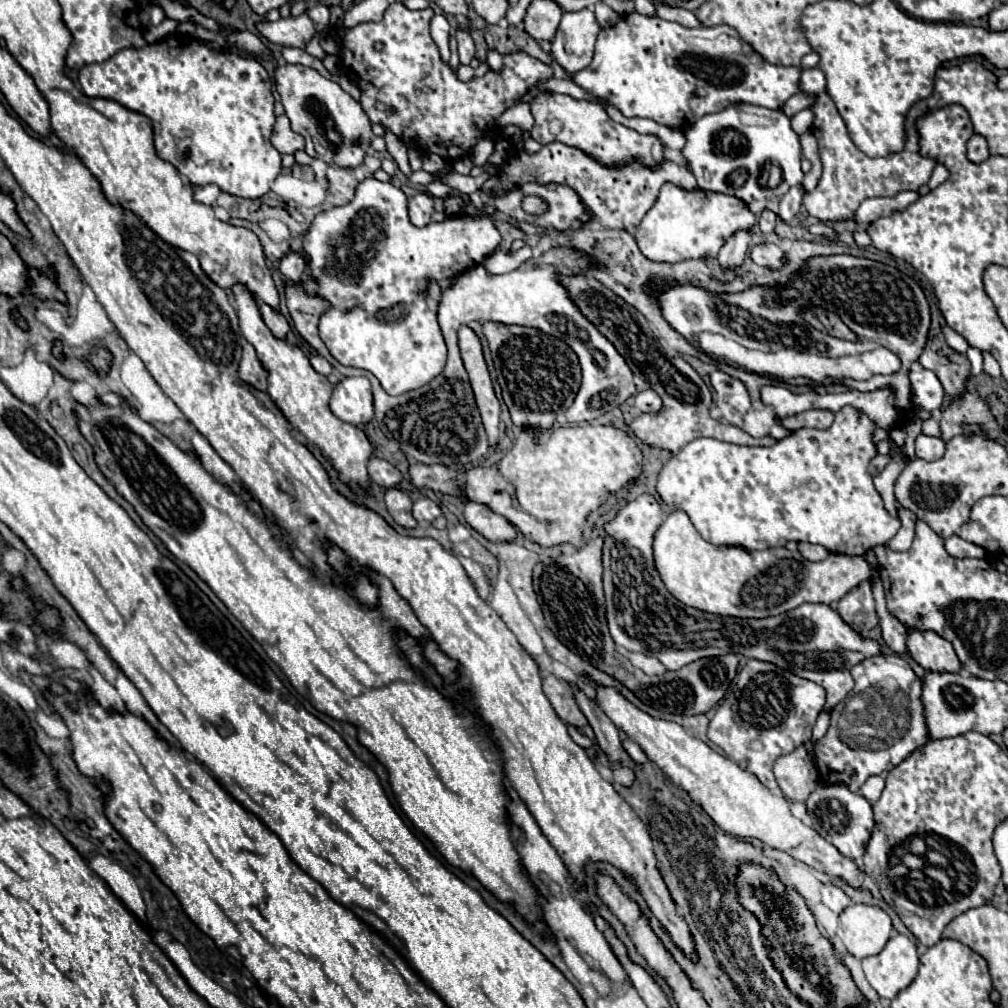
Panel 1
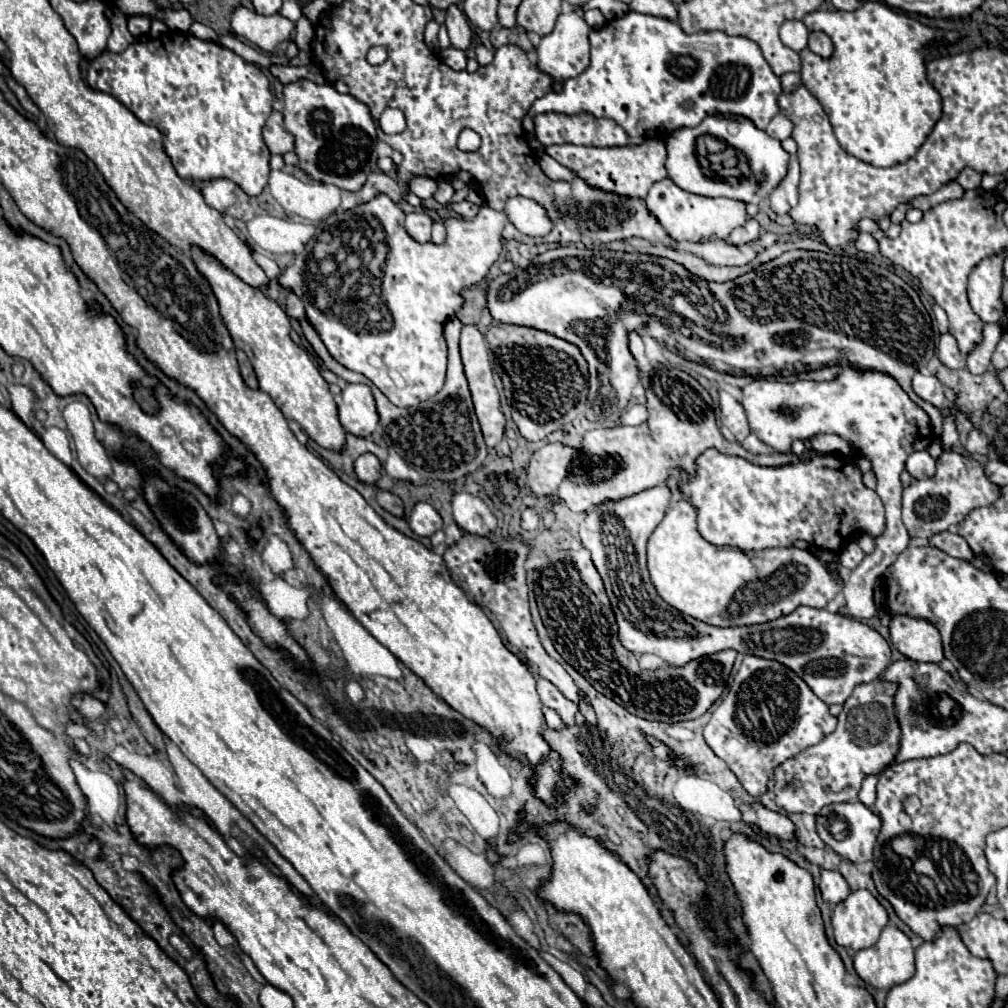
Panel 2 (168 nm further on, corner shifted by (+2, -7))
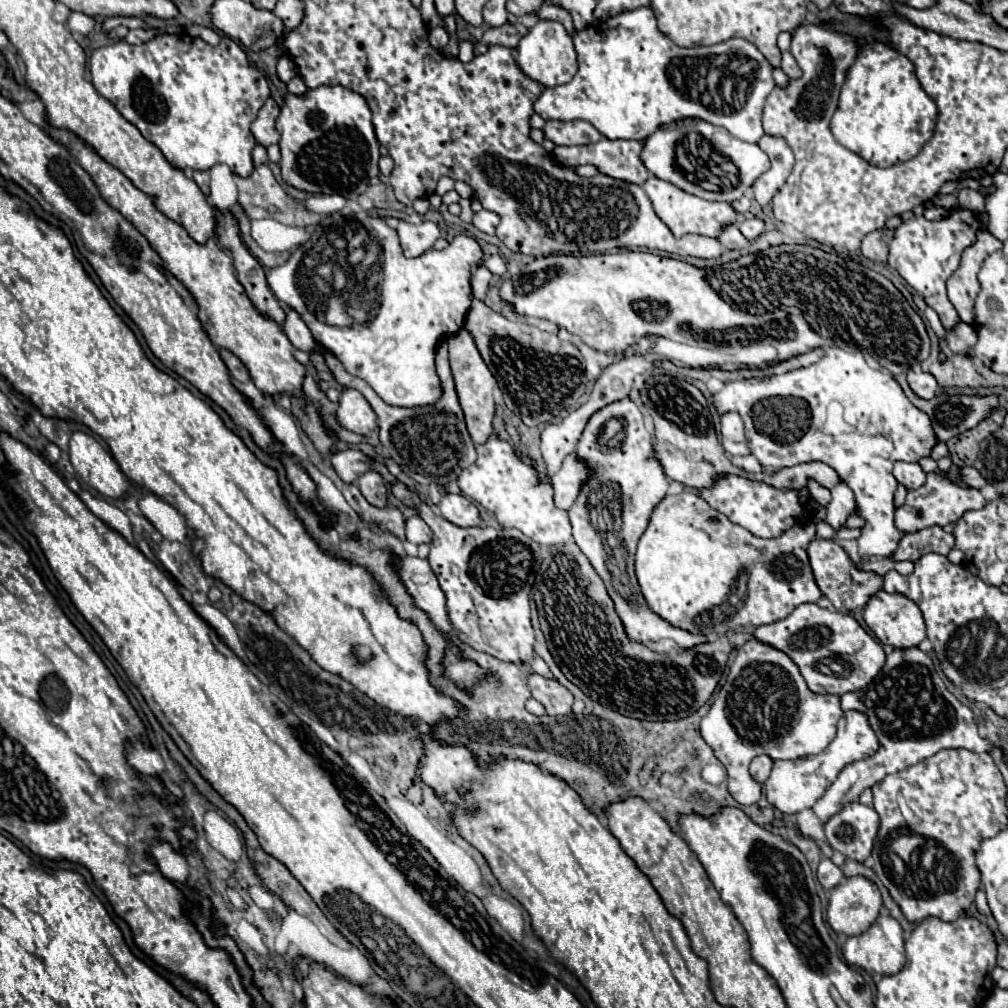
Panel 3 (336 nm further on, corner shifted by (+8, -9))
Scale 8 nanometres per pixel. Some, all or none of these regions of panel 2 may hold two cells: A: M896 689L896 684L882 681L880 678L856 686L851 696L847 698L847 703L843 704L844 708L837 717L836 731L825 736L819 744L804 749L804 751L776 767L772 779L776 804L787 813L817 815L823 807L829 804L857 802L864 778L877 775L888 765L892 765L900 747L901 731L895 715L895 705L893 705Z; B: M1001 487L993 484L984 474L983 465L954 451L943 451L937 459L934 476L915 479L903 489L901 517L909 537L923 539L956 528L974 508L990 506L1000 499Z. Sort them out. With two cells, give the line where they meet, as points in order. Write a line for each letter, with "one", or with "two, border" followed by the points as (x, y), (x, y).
A: one
B: one

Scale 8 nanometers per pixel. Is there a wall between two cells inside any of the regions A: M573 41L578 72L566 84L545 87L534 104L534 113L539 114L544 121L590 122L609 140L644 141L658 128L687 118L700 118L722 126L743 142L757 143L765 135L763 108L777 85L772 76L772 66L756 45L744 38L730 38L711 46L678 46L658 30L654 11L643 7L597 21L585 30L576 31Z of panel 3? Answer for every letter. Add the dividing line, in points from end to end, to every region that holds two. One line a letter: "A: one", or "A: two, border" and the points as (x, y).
A: one

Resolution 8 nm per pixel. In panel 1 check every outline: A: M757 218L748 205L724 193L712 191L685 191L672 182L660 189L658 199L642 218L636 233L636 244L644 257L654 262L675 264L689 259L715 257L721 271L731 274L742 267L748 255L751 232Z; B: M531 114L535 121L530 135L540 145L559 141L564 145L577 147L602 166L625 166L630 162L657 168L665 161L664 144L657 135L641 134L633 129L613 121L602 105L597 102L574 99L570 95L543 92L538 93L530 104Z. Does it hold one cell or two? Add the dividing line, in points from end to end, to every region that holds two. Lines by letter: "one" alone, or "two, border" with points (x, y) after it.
A: two, border (749, 233), (745, 229), (734, 232), (719, 249), (717, 258)
B: one

